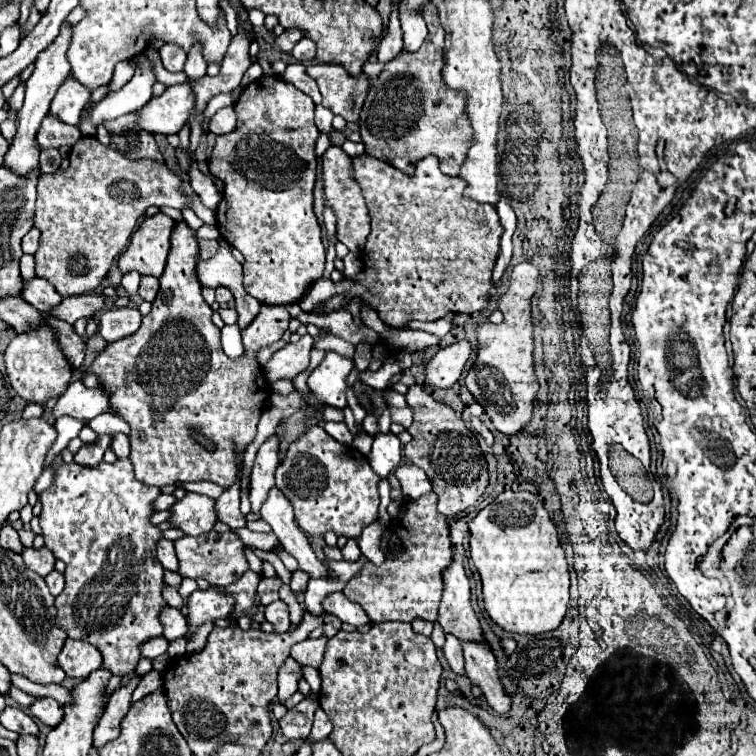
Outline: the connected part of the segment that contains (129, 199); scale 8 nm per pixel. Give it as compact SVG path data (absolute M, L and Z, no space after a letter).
M82 137L70 151L68 151L70 165L68 169L58 169L52 175L40 175L38 181L38 201L36 201L36 217L34 225L40 229L40 247L34 253L36 257L36 275L50 281L60 297L76 297L88 291L94 291L104 275L108 273L114 257L118 257L130 237L138 219L150 205L186 209L190 207L190 199L182 191L182 177L166 167L166 163L154 159L138 159L132 161L122 155L118 149L110 145L102 145L96 137Z

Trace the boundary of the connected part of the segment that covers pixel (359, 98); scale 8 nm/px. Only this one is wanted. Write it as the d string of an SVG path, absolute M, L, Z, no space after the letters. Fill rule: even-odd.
M310 63L306 73L318 83L322 105L348 123L358 121L368 93L368 75L350 75L344 67L332 63Z

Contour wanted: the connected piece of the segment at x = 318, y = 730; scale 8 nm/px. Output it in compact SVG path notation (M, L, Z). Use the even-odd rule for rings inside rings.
M318 709L318 711L316 711L316 717L314 717L314 727L312 727L310 739L312 739L312 741L314 741L314 739L322 739L322 737L326 737L330 731L332 731L332 721L328 719L328 715L326 715L322 709Z

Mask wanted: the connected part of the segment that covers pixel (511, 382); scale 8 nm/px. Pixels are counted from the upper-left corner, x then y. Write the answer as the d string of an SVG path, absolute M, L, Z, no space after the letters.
M520 263L512 269L508 293L500 299L500 311L504 313L502 325L482 323L478 325L478 357L474 367L468 371L466 387L474 395L474 399L484 407L486 415L492 419L494 427L504 435L518 435L532 419L532 401L540 389L540 383L534 373L534 323L532 323L532 307L530 301L538 291L540 271L532 263Z

